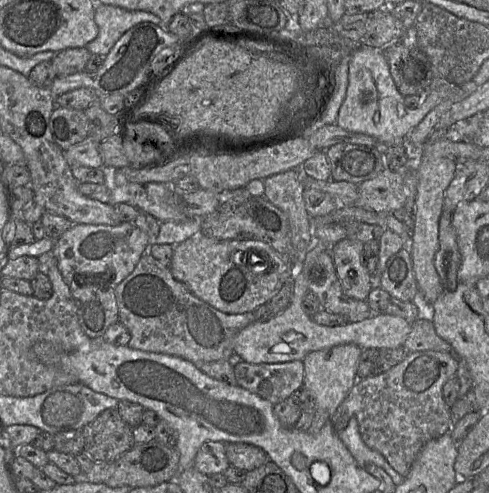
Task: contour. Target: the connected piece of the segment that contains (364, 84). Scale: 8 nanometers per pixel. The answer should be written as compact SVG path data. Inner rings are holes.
M367 45L356 46L350 55L347 93L336 124L348 131L373 136L380 142L394 142L404 138L433 108L449 100L450 88L454 85L442 77L435 77L421 104L411 108L394 83L383 51Z

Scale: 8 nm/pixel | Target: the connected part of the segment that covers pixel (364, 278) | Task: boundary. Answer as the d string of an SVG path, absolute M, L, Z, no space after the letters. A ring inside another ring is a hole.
M346 237L328 250L344 293L356 300L366 301L375 282L362 260L363 243Z

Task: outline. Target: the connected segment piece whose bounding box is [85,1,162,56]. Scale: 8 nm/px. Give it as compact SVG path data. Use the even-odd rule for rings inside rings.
M95 2L97 37L85 47L91 54L106 56L120 37L130 28L143 22L162 25L161 19L147 11L127 10L121 7Z

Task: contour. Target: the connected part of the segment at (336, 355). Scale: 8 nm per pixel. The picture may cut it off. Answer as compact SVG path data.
M355 344L338 345L308 353L302 360L304 384L315 399L316 409L326 411L330 416L349 394L358 380L357 362L362 349Z

